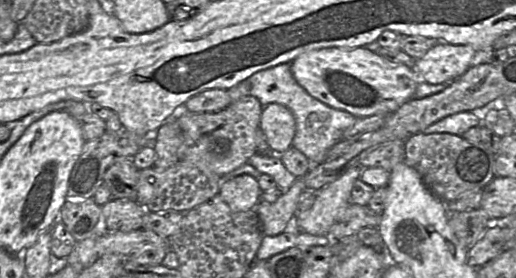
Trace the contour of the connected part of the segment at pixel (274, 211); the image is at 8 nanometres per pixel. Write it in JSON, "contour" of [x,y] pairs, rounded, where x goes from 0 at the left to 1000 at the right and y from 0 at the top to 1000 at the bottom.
{"contour":[[[578,637],[560,683],[529,730],[502,723],[492,752],[516,849],[547,842],[570,777],[581,698],[591,683],[587,637]]]}

